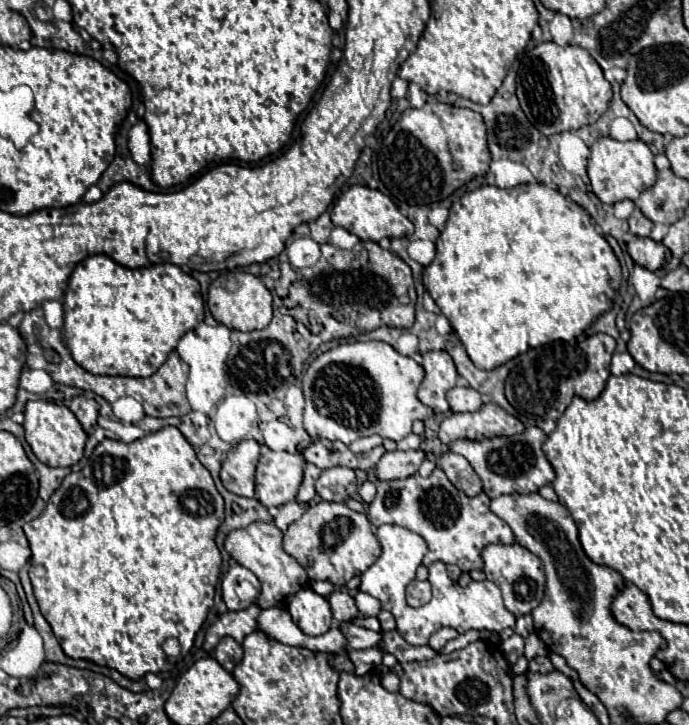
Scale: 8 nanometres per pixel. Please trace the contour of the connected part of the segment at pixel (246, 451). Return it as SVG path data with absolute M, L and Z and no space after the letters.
M239 441L229 449L227 459L221 467L221 481L231 493L241 497L253 497L259 453L261 443L257 441Z

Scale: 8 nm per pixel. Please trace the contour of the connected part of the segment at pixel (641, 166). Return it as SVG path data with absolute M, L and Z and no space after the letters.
M599 137L591 145L591 157L587 165L587 173L591 179L591 189L593 193L603 201L603 203L617 203L623 199L635 201L645 189L655 185L657 179L657 169L653 163L653 153L647 143L641 139L635 141L617 141L611 137Z

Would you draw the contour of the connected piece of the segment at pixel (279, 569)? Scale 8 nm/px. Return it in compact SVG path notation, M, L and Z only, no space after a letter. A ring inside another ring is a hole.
M259 521L259 523L251 523L249 527L231 531L225 541L227 553L233 559L237 559L243 567L253 571L257 575L257 579L261 581L261 595L257 599L257 605L261 609L269 609L269 607L287 609L287 603L291 601L291 597L297 591L301 591L303 587L309 587L309 577L303 571L303 567L291 555L287 555L283 551L281 537L283 537L283 533L279 531L279 527L275 527L273 523Z

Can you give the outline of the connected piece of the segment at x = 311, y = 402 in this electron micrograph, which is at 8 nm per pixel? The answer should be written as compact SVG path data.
M383 341L345 343L321 353L305 371L305 431L311 439L343 441L351 445L359 437L381 435L401 441L411 433L415 419L431 419L431 407L417 399L425 371L411 357L401 355Z

